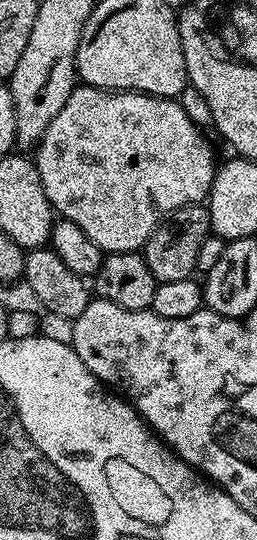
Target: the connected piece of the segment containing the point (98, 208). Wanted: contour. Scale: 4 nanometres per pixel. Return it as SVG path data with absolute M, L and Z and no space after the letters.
M77 85L62 105L62 113L50 121L41 137L34 162L42 177L42 189L46 189L46 197L59 218L74 221L105 253L139 252L165 213L207 200L218 162L203 133L175 98Z

